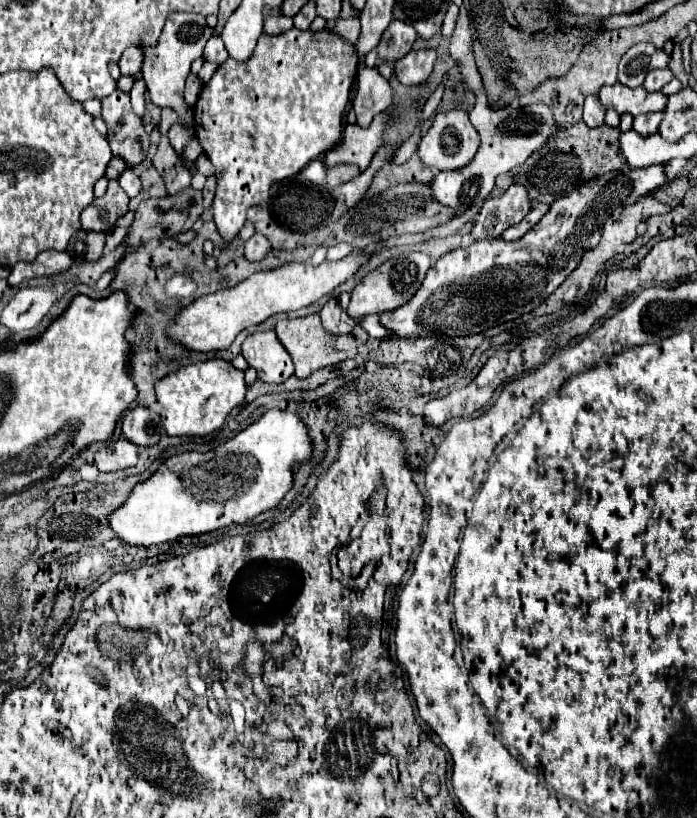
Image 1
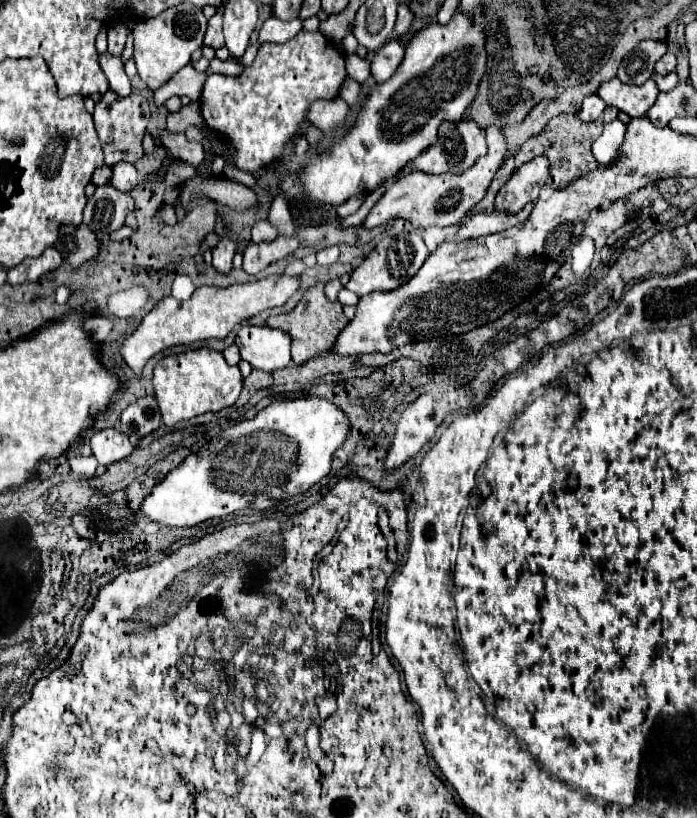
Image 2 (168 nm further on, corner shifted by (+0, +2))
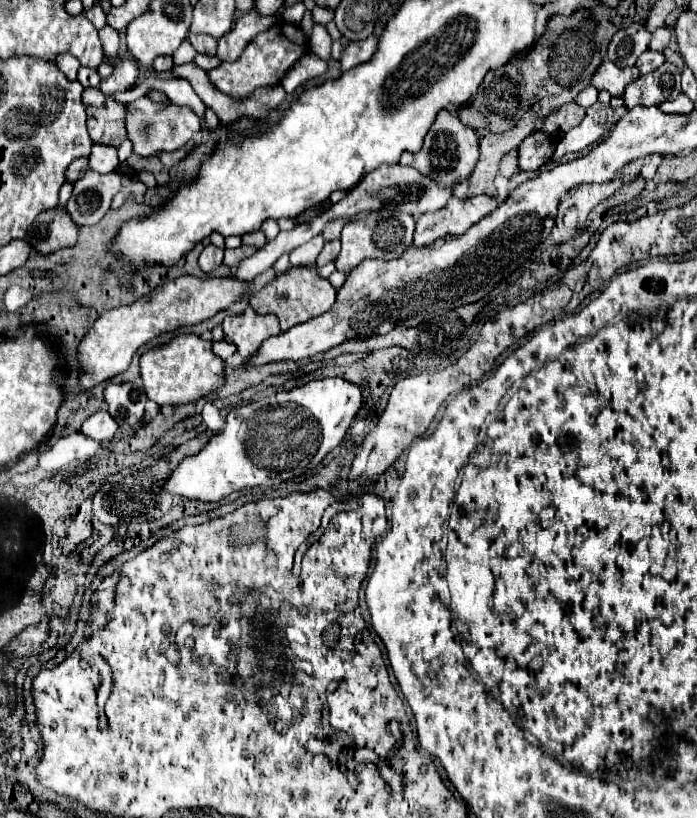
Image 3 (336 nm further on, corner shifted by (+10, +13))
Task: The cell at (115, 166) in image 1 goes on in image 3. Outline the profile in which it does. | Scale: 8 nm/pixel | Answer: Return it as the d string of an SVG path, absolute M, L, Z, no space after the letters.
M76 159L76 161L72 161L72 165L66 169L64 177L66 177L68 183L74 183L74 181L78 181L78 177L82 177L82 173L84 173L86 169L88 169L88 167L86 167L86 159Z

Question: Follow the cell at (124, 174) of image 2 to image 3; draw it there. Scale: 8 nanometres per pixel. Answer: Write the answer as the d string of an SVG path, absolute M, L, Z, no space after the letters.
M98 143L92 145L92 153L88 155L88 165L90 165L92 171L112 173L118 167L118 163L120 161L118 161L118 155L116 155L114 147L98 145Z

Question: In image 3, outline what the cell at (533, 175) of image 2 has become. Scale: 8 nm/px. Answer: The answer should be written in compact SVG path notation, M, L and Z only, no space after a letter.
M536 131L528 135L518 147L520 171L538 171L554 153L554 139L548 131Z

